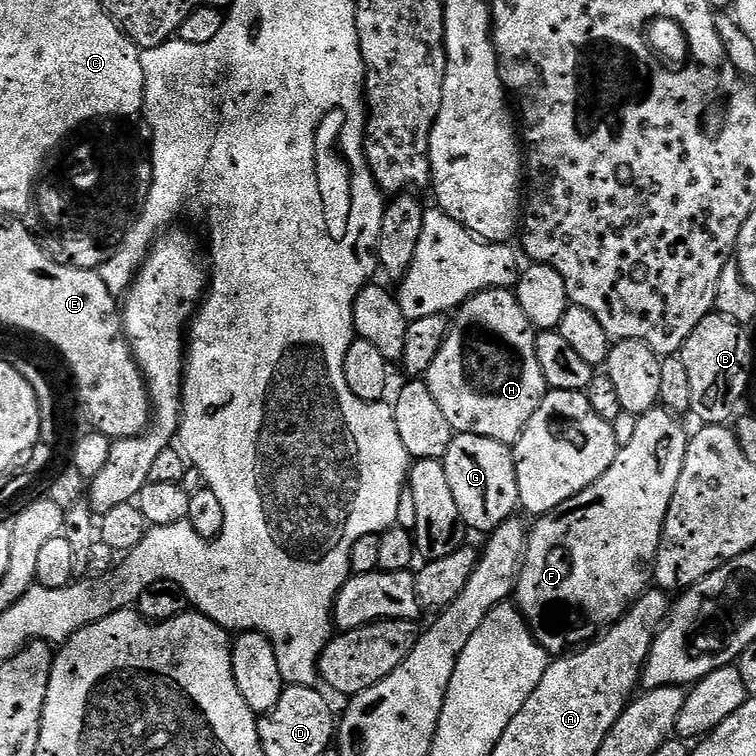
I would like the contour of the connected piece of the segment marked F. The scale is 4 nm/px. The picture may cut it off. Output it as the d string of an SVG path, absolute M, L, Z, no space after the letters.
M663 406L654 407L646 415L639 417L634 426L634 438L631 442L619 445L616 460L610 466L610 470L606 470L606 474L602 474L602 478L598 478L598 482L586 486L586 490L582 490L574 498L562 502L562 506L558 506L554 511L539 517L531 525L528 533L528 547L524 549L524 562L520 566L520 577L516 580L514 603L523 613L524 620L529 624L536 640L543 645L549 654L567 654L583 648L585 644L597 639L601 630L615 624L639 600L643 592L649 591L650 585L653 583L652 570L656 567L656 555L660 545L660 535L664 529L664 519L670 510L670 502L674 498L678 478L682 478L682 466L686 462L686 454L688 453L690 432L689 429L686 430L680 425L680 420L679 415L669 412Z

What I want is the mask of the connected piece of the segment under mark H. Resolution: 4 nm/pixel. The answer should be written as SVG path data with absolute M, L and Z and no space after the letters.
M491 288L474 294L455 309L446 342L442 342L442 350L438 350L438 358L434 358L426 374L430 394L434 394L434 402L446 414L453 433L478 434L482 438L494 438L494 442L515 445L526 422L530 422L534 410L538 410L542 398L550 391L542 366L538 366L536 333L530 318L522 314L515 291L507 288Z

